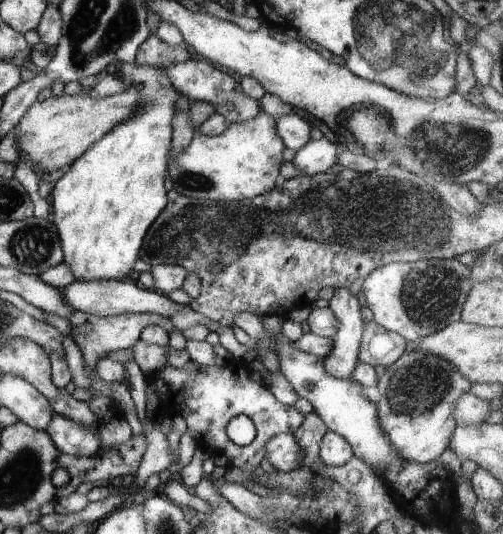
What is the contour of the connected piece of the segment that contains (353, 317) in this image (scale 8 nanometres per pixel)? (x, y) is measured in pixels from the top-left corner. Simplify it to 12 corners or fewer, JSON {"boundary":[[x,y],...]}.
{"boundary":[[349,289],[335,291],[329,308],[338,321],[327,375],[351,379],[365,320]]}

